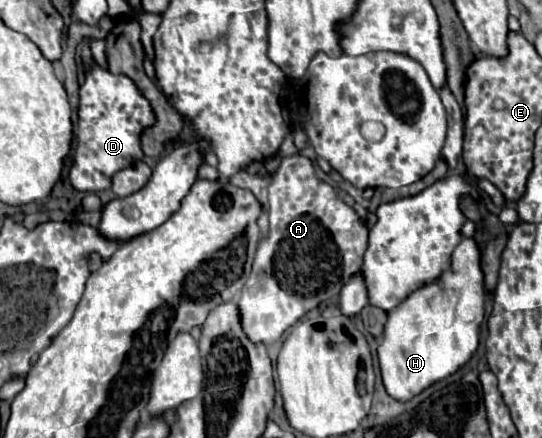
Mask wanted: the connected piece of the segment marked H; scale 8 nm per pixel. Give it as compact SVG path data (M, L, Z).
M463 238L453 250L451 262L453 266L435 282L421 286L403 304L389 310L377 354L383 384L397 400L409 400L433 382L457 372L479 346L479 324L485 316L485 282L477 242Z

